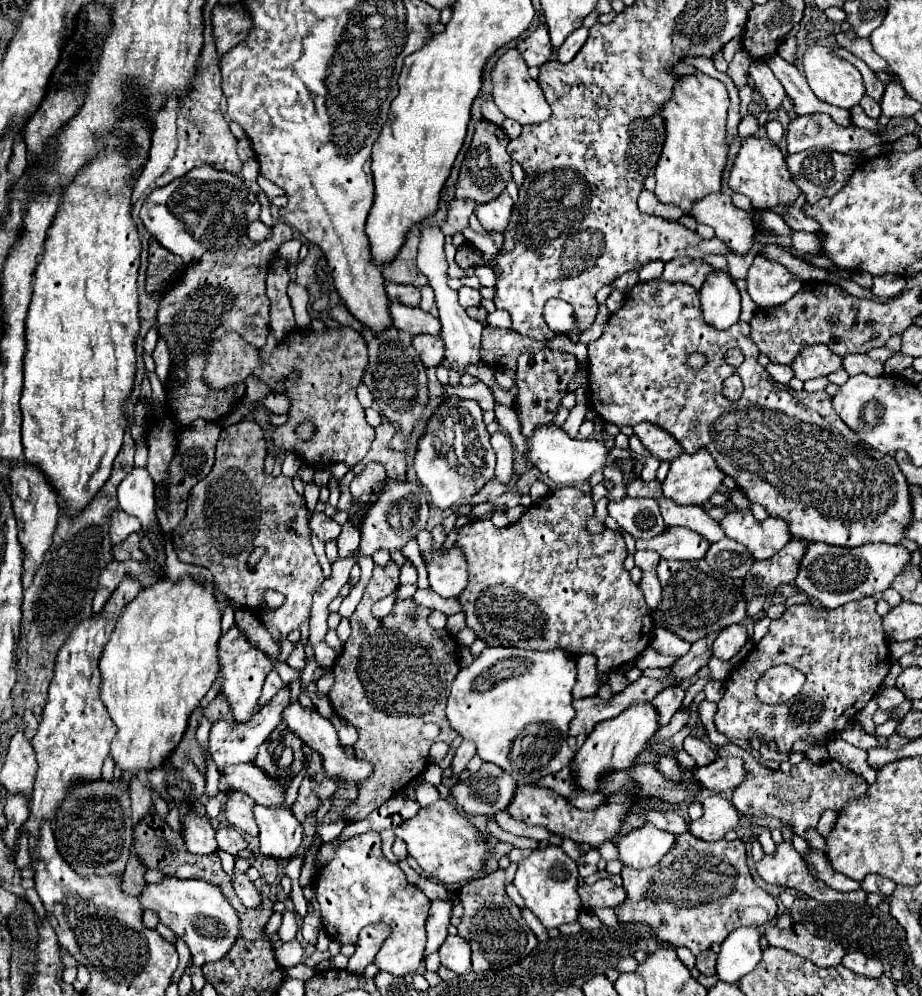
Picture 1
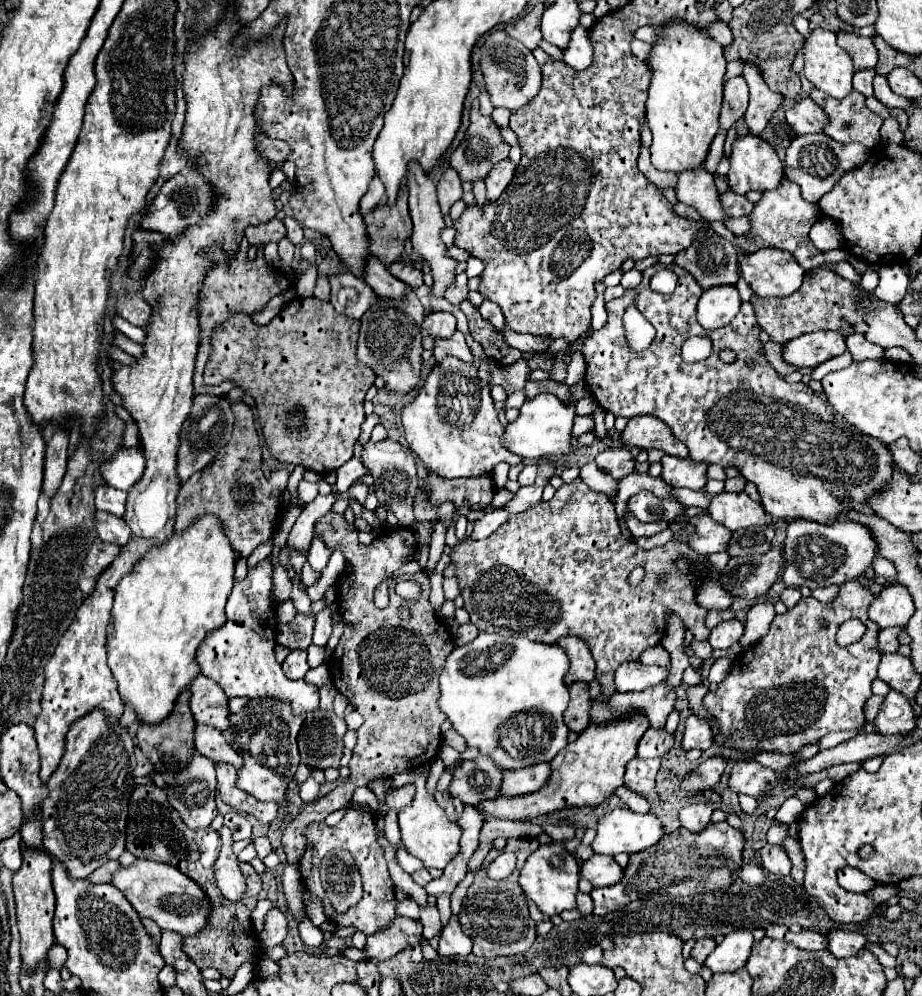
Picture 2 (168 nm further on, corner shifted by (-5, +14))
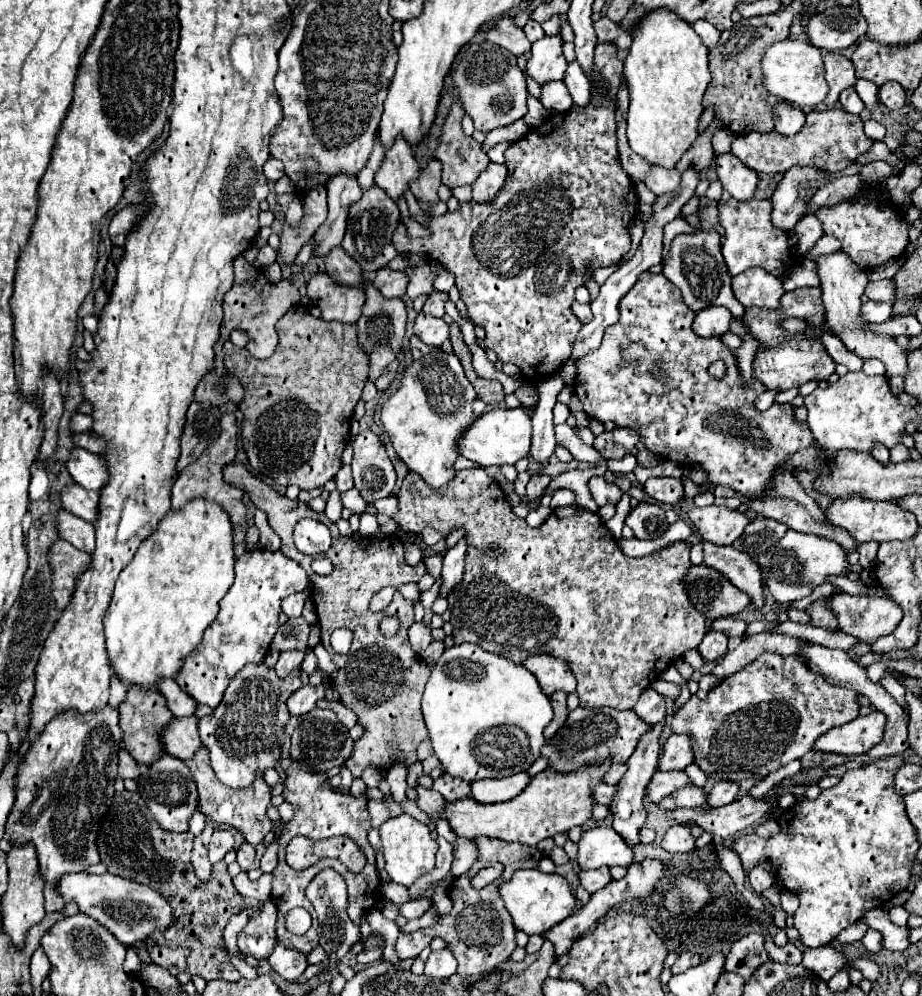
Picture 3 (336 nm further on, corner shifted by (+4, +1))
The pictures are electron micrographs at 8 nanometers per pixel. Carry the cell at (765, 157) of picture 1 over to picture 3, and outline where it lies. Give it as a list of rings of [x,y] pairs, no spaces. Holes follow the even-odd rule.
[[[726,153],[716,157],[716,171],[722,187],[736,199],[736,201],[750,201],[758,191],[758,173],[746,165],[742,165],[736,155]]]

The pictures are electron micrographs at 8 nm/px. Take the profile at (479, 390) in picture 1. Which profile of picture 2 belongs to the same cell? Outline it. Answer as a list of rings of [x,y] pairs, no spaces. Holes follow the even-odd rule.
[[[455,332],[451,338],[435,338],[435,348],[433,348],[433,356],[435,360],[441,360],[443,354],[453,354],[461,360],[467,360],[467,362],[473,362],[473,356],[471,356],[471,350],[467,348],[465,344],[465,338],[461,332]]]

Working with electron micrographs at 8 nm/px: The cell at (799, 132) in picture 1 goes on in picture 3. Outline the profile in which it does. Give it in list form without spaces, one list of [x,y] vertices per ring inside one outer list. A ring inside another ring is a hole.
[[[784,101],[784,103],[776,105],[774,123],[776,123],[776,131],[780,135],[796,135],[804,125],[804,113],[798,107],[792,107]]]

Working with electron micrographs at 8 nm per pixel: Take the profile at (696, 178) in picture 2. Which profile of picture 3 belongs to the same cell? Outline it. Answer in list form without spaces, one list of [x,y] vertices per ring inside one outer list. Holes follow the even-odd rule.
[[[652,167],[650,169],[650,179],[646,179],[646,187],[650,191],[654,191],[656,195],[668,195],[680,189],[680,173],[674,171],[666,171],[662,167]]]

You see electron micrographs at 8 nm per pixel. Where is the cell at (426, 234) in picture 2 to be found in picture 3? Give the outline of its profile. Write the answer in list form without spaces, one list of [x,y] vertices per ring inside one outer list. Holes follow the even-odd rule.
[[[398,139],[394,147],[386,153],[374,181],[394,201],[398,201],[410,189],[410,181],[418,177],[420,177],[420,167],[414,157],[414,151],[404,139]]]

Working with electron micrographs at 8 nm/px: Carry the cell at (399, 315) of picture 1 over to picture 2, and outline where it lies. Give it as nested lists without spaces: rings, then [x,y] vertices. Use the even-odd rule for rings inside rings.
[[[369,256],[367,258],[367,266],[365,266],[365,274],[363,280],[375,290],[377,296],[387,296],[387,298],[401,298],[405,284],[399,282],[397,278],[393,278],[387,270],[387,266],[383,262],[379,262],[379,258]]]

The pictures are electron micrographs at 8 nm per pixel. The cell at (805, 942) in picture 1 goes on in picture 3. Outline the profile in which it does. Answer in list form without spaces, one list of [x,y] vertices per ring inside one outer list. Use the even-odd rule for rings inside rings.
[[[766,939],[766,953],[770,955],[772,961],[778,961],[778,963],[788,963],[788,965],[802,963],[802,949],[792,941],[788,941],[784,947],[778,947],[772,939]]]

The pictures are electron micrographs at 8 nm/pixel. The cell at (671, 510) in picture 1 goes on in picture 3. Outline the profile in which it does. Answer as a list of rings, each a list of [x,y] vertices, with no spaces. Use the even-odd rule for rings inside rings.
[[[592,477],[588,481],[588,487],[590,487],[590,493],[594,497],[594,501],[602,507],[606,503],[618,503],[620,497],[622,497],[622,491],[614,485],[614,483],[608,483],[604,477]]]

